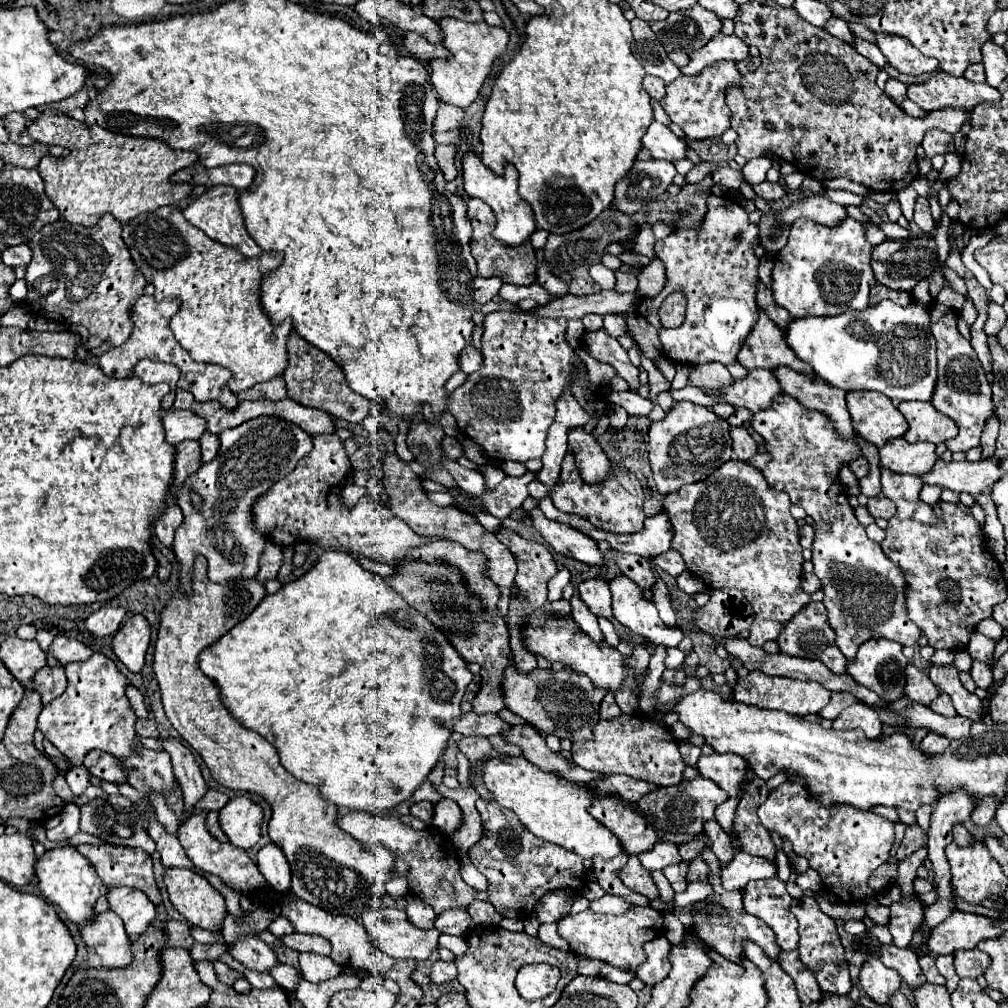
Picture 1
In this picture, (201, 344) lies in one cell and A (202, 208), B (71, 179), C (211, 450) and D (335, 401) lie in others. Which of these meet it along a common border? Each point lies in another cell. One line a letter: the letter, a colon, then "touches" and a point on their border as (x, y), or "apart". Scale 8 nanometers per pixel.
A: touches (217, 240)
B: touches (148, 211)
C: apart
D: touches (287, 352)

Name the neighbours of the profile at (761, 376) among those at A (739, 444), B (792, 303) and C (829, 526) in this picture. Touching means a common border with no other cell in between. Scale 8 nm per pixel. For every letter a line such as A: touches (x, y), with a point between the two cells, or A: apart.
A: apart
B: apart
C: touches (770, 405)

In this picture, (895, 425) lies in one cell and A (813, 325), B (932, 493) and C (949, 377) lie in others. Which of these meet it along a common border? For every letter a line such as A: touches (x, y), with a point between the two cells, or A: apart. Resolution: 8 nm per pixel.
A: touches (876, 392)
B: apart
C: apart

